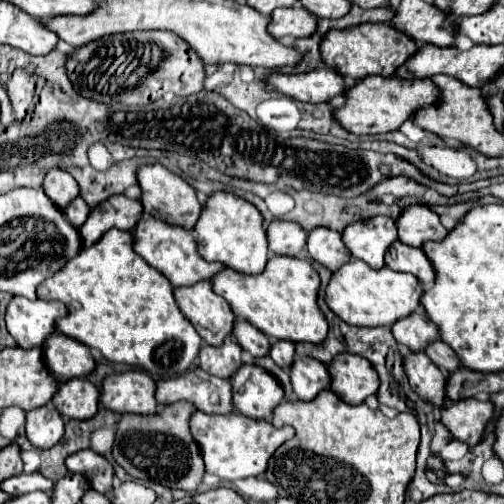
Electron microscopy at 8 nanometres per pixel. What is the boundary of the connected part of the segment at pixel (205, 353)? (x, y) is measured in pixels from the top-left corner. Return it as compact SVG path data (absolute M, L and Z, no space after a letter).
M226 339L224 345L220 347L202 345L198 361L204 371L216 377L224 377L224 379L230 379L244 365L242 347L238 347L234 339Z

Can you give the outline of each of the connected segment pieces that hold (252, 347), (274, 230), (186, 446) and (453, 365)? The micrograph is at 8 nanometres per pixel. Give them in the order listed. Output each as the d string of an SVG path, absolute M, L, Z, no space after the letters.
M238 319L234 325L234 337L236 341L254 357L264 357L270 353L270 339L266 335L262 335L262 331L258 331L254 325Z
M272 221L268 225L268 245L276 255L300 257L306 251L308 233L292 221Z
M178 401L162 407L156 415L122 415L116 431L114 459L122 465L132 479L142 483L160 483L170 489L184 489L194 493L204 477L204 463L200 447L190 435L190 417L196 407L186 401Z
M436 341L432 343L428 349L426 349L426 355L444 371L458 371L458 367L462 367L458 355L454 355L454 349L452 347L446 347L446 343L442 341Z

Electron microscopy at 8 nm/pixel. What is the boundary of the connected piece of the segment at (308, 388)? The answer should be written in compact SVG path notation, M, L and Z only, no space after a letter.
M310 357L296 359L292 365L290 377L292 377L294 393L302 401L310 401L318 397L318 393L322 393L324 389L330 389L330 383L332 383L328 367Z

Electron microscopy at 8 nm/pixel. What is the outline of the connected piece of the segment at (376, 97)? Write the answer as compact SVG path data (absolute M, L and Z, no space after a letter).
M368 75L344 91L344 105L334 109L334 119L354 135L378 135L398 129L416 109L438 99L438 89L430 79L398 79Z

